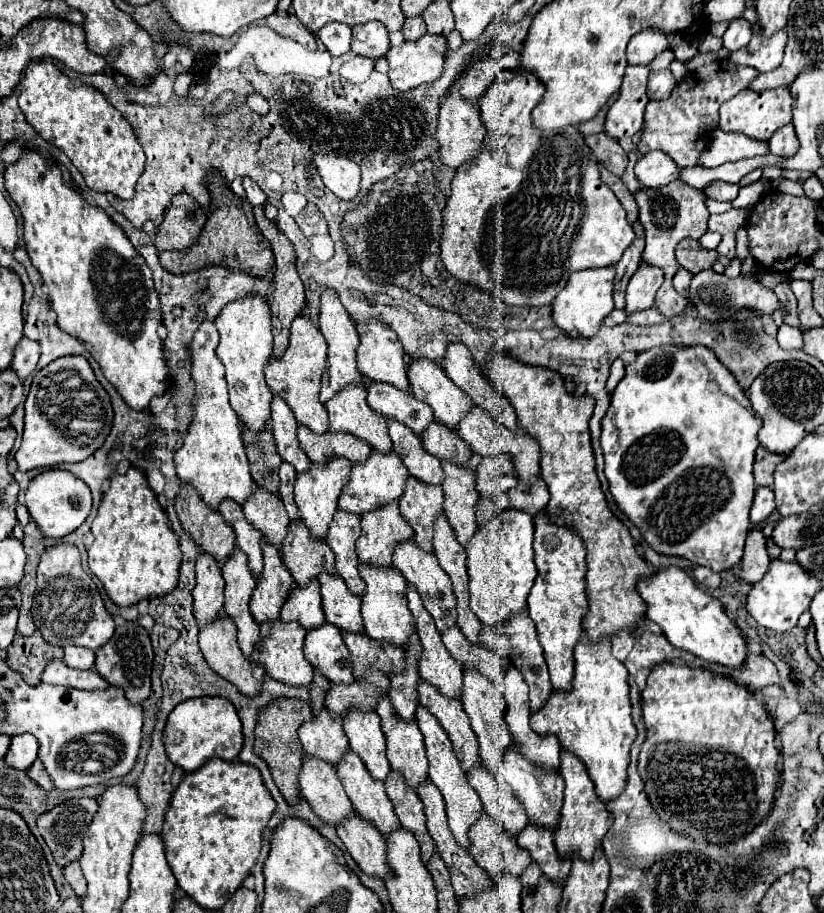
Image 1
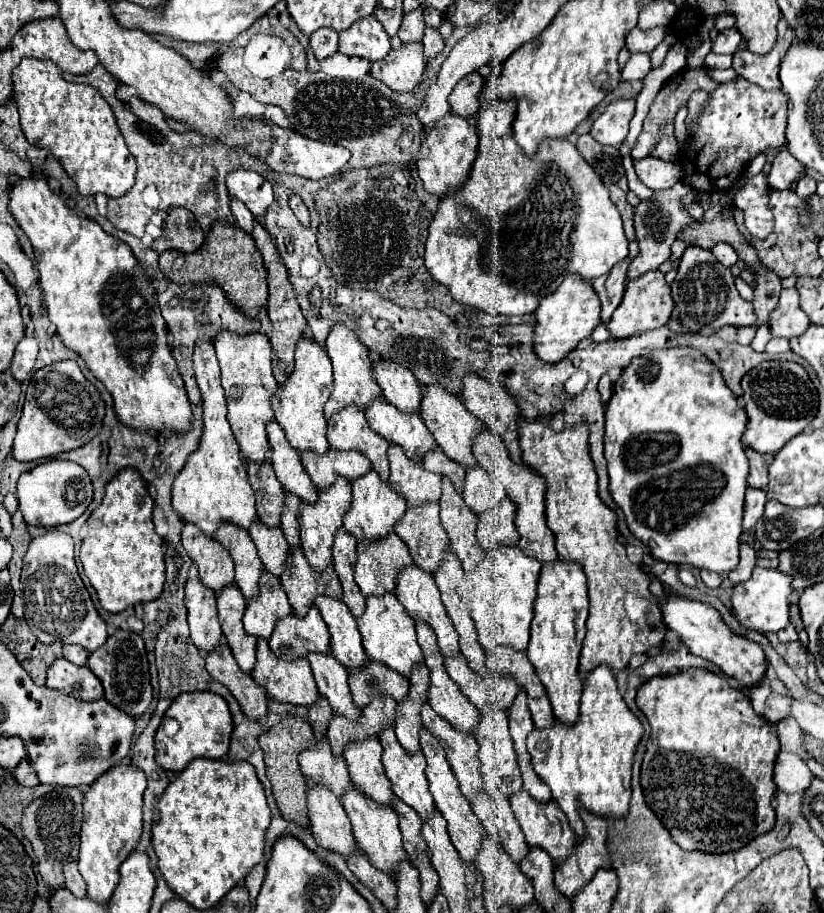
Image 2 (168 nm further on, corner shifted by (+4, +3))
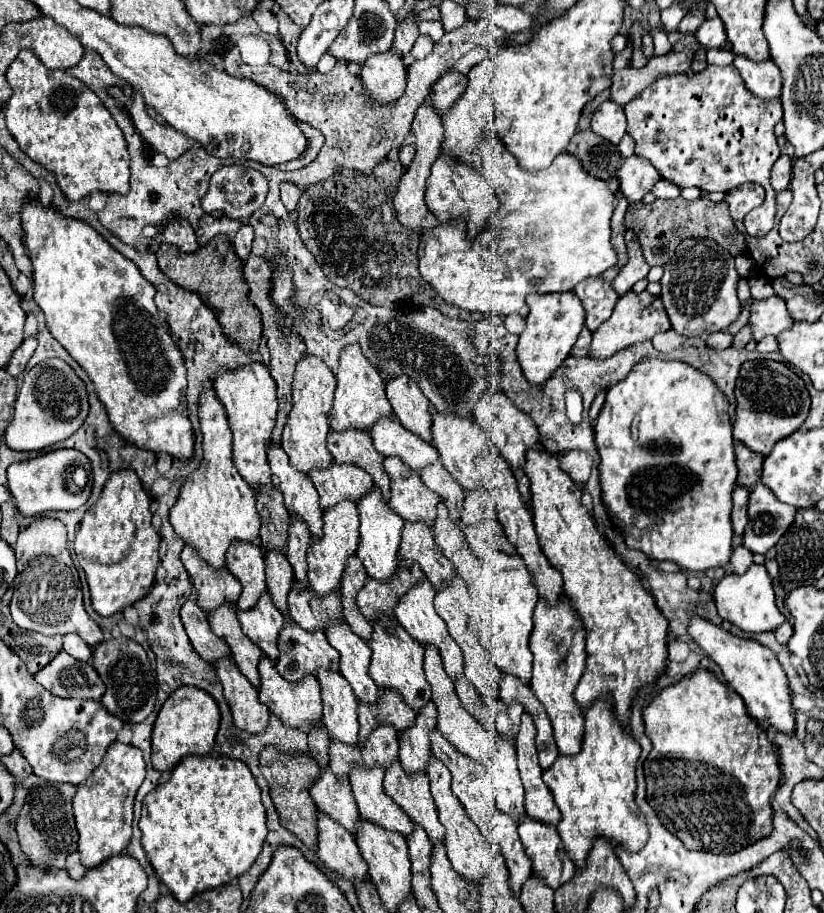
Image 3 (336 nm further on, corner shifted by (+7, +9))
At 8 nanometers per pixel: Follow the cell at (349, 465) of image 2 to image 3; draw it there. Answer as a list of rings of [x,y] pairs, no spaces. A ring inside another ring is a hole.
[[[331,463],[331,467],[327,469],[315,469],[309,477],[319,493],[319,503],[323,511],[347,499],[357,503],[363,493],[369,493],[369,489],[375,487],[369,473],[353,465]]]

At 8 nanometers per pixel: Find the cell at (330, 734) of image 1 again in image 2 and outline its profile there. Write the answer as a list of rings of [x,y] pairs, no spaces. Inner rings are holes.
[[[326,737],[316,739],[314,745],[306,747],[298,755],[298,763],[302,773],[314,783],[326,783],[338,797],[342,797],[344,789],[350,783],[348,765],[344,763],[344,755],[334,757],[332,747]]]

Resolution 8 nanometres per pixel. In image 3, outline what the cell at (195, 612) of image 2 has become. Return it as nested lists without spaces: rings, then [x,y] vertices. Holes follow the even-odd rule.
[[[189,599],[181,607],[181,621],[187,631],[187,637],[193,645],[193,649],[199,653],[199,657],[207,663],[215,663],[223,657],[231,657],[231,649],[225,641],[221,641],[209,627],[207,615],[201,613],[201,607],[195,603],[195,599]]]

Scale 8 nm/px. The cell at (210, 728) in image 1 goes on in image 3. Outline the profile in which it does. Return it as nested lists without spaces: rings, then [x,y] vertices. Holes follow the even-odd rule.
[[[179,687],[161,707],[153,725],[153,769],[171,771],[179,757],[187,755],[209,755],[215,745],[215,733],[219,729],[219,707],[209,693],[197,687]]]

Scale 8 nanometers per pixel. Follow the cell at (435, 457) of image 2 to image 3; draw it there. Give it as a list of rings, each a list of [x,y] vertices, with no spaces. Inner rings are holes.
[[[435,461],[433,465],[425,467],[419,475],[425,487],[429,487],[433,493],[437,493],[445,501],[445,507],[449,509],[449,517],[453,521],[459,521],[465,493],[459,487],[459,483],[449,475],[449,471],[441,465],[441,461]]]

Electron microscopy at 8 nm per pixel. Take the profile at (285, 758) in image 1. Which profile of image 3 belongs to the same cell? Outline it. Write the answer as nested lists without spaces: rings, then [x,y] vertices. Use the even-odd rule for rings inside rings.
[[[267,747],[261,757],[259,757],[259,767],[263,777],[269,783],[271,799],[275,805],[275,811],[279,813],[281,825],[295,833],[307,849],[315,851],[317,849],[317,807],[313,799],[309,797],[309,785],[313,785],[313,777],[321,771],[319,765],[313,761],[309,753],[295,753],[295,755],[285,755],[279,753],[275,747]]]

